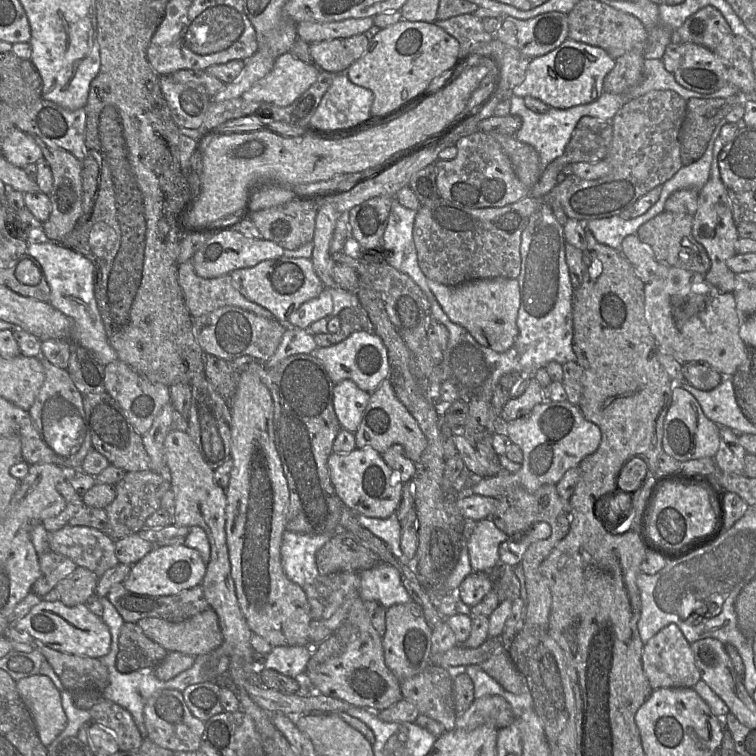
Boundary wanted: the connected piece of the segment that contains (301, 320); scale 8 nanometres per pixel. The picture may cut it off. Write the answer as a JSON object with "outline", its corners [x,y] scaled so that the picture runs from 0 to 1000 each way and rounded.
{"outline":[[[429,381],[419,393],[402,399],[394,409],[389,410],[376,429],[406,435],[414,426],[437,417],[439,410],[439,393],[435,382]]]}

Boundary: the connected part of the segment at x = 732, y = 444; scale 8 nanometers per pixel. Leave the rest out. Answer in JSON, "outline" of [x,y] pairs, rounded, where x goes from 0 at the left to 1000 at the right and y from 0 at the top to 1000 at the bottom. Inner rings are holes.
{"outline":[[[954,565],[952,590],[944,608],[954,624],[984,627],[988,598],[976,585],[976,573]]]}

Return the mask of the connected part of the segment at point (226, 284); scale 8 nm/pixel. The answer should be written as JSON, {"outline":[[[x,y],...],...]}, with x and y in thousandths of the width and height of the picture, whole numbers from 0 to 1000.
{"outline":[[[254,343],[237,349],[235,374],[242,385],[245,403],[255,421],[295,405],[311,405],[341,418],[364,422],[356,410],[324,394],[308,378],[303,362],[279,369],[262,365]]]}

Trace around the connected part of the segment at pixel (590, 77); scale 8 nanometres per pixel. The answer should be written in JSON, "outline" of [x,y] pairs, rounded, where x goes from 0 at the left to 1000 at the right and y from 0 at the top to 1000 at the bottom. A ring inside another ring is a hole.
{"outline":[[[751,50],[726,70],[702,78],[693,106],[679,118],[679,127],[702,127],[738,144],[779,138],[798,123],[799,103],[812,87],[813,78],[796,63]]]}

